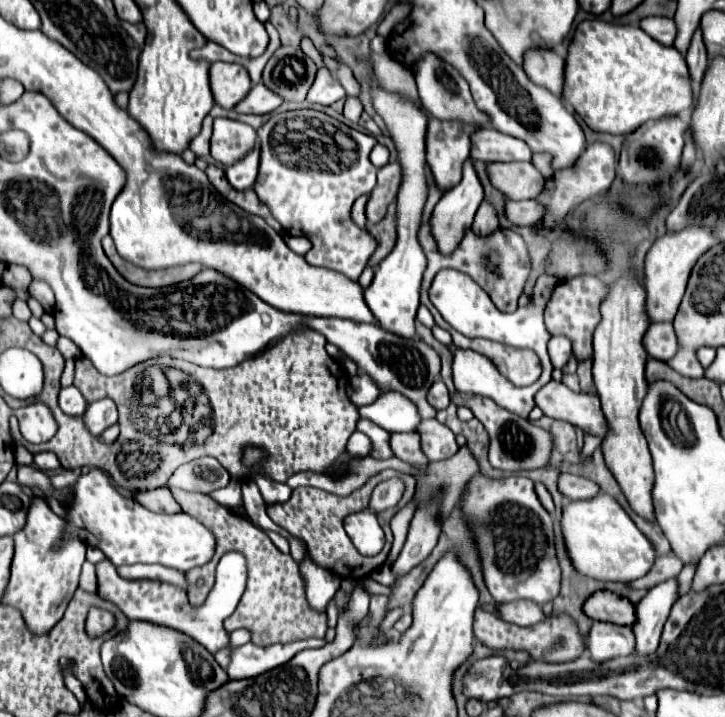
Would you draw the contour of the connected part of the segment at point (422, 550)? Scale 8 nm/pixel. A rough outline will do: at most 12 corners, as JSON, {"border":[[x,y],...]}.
{"border":[[437,506],[417,510],[405,546],[395,578],[419,566],[439,538]]}

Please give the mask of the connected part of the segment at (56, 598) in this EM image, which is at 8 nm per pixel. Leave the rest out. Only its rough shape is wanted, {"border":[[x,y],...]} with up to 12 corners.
{"border":[[33,498],[1,602],[33,634],[59,622],[87,546]]}

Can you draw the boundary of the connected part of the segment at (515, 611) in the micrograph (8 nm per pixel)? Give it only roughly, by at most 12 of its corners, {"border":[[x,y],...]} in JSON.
{"border":[[531,600],[497,604],[497,616],[515,626],[533,626],[545,618]]}

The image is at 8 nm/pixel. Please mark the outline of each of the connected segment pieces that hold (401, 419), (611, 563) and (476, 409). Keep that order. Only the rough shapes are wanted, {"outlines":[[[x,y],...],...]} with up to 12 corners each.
{"outlines":[[[398,392],[359,408],[387,432],[413,432],[421,418]],[[609,494],[567,502],[561,534],[573,568],[631,582],[651,542]],[[453,392],[489,432],[493,468],[543,468],[551,436],[491,398]]]}

